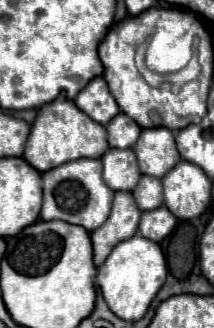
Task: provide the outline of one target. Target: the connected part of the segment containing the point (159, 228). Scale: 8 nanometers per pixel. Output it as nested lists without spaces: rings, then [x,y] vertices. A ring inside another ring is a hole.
[[[166,207],[154,209],[150,213],[142,213],[140,219],[140,233],[142,237],[160,243],[164,237],[172,234],[176,229],[178,220]]]

